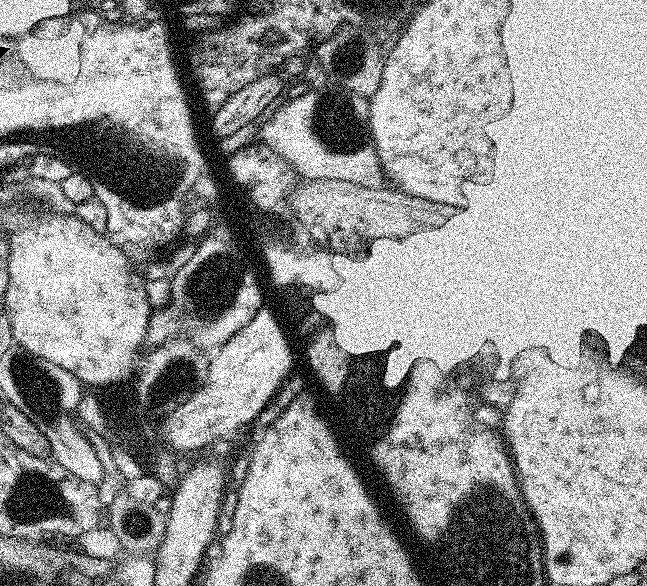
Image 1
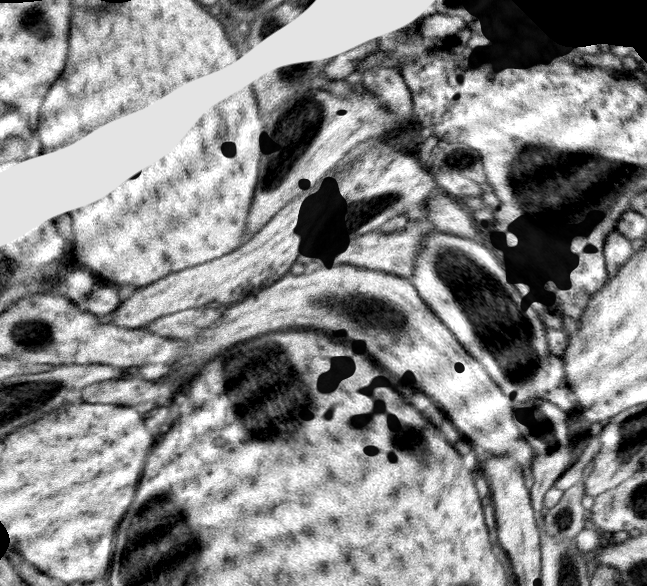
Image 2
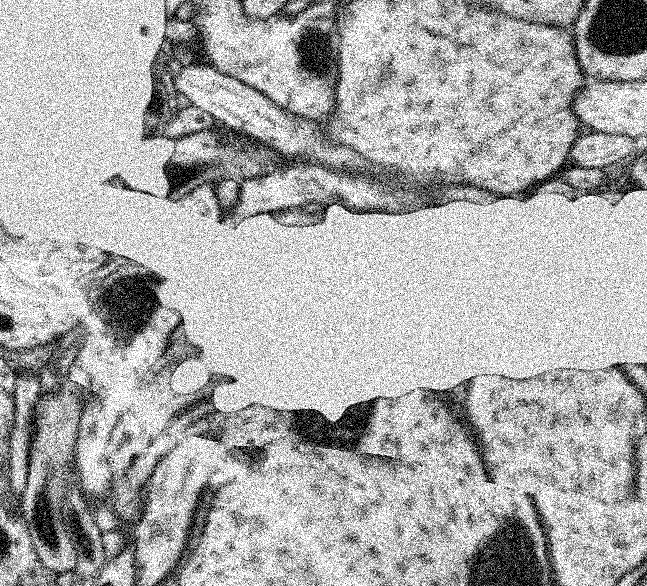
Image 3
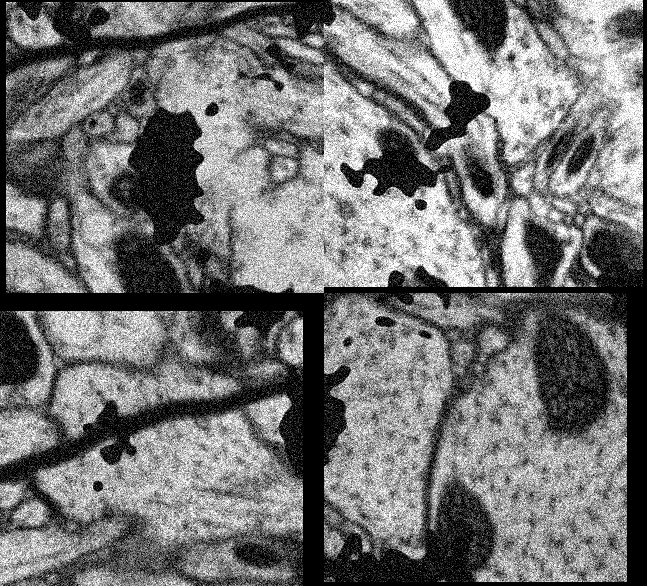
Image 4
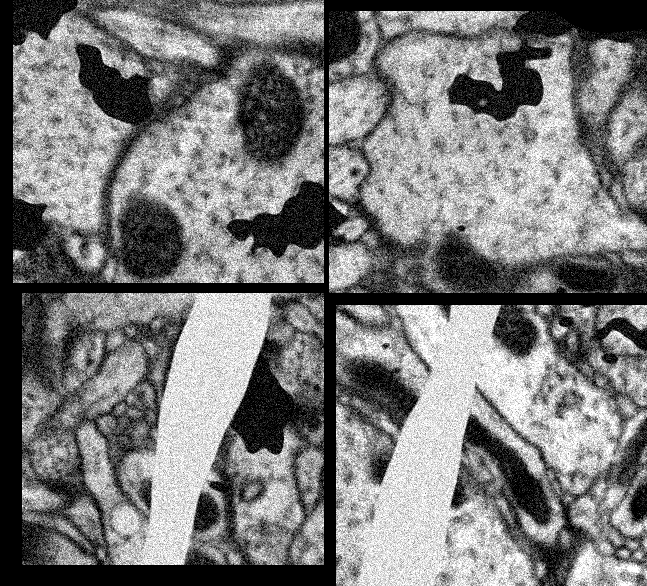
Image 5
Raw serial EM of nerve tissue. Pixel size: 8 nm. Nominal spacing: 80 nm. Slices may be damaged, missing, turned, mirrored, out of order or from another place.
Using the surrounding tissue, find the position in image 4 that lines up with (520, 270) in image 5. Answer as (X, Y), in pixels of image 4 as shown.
(207, 552)

